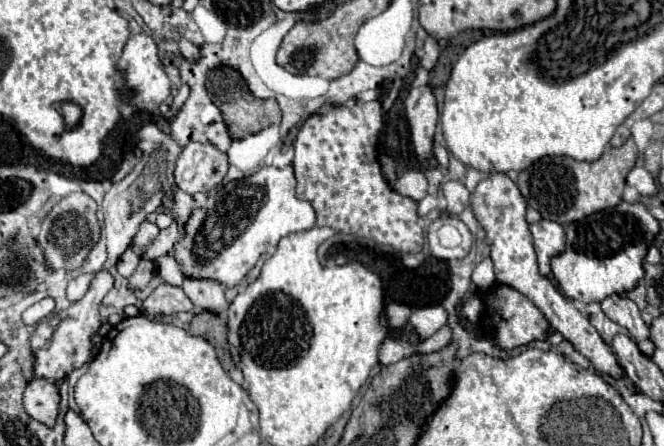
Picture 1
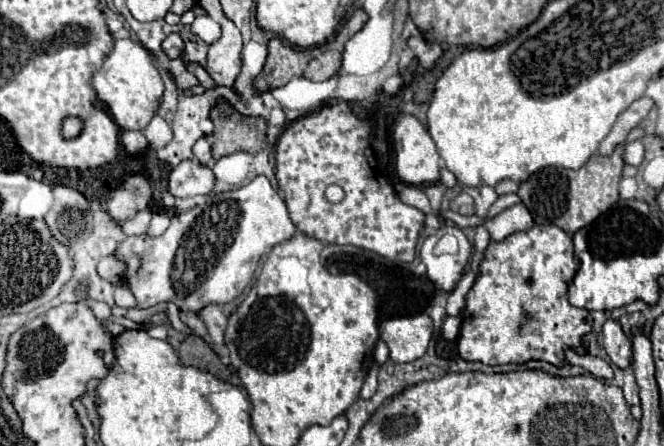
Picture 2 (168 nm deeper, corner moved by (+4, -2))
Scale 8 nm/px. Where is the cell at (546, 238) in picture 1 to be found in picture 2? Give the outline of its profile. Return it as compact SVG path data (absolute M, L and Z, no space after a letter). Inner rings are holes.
M556 224L532 226L522 234L512 234L502 242L490 242L476 274L472 288L466 294L466 306L462 310L462 328L458 334L458 354L468 362L482 364L526 364L530 360L544 360L556 368L566 366L566 348L586 354L584 336L592 330L592 316L588 310L574 308L568 302L568 284L578 270L574 256L572 236Z

